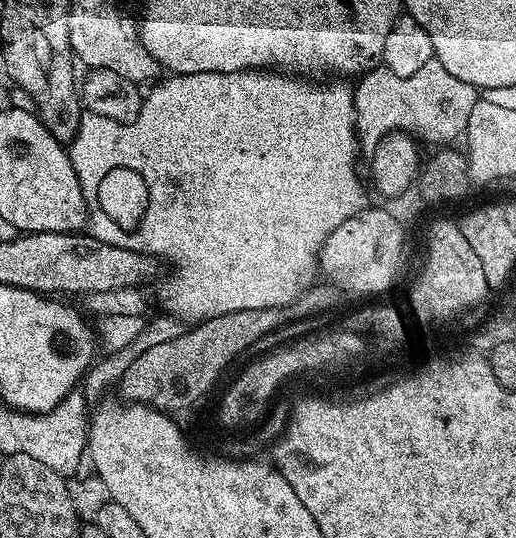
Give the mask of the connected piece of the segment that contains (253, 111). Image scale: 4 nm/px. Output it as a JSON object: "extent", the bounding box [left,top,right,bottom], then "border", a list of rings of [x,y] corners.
{"extent":[68,69,367,321],"border":[[[251,69],[236,73],[188,73],[171,74],[155,82],[145,92],[140,113],[130,123],[121,123],[108,117],[83,114],[76,129],[76,137],[70,140],[68,150],[72,169],[76,169],[80,189],[84,193],[88,231],[108,245],[120,245],[136,253],[144,253],[159,260],[174,262],[174,299],[166,299],[161,310],[179,321],[201,321],[234,313],[236,310],[260,309],[261,307],[287,307],[311,286],[318,267],[318,252],[326,238],[344,221],[367,210],[366,191],[354,172],[358,163],[358,130],[354,127],[354,87],[346,81],[322,83],[313,87],[313,82],[302,77],[291,77],[278,69]]]}

